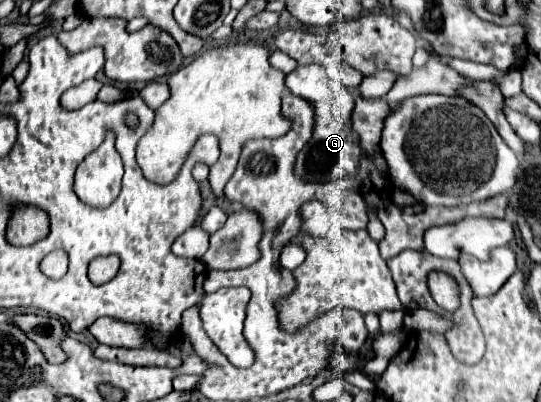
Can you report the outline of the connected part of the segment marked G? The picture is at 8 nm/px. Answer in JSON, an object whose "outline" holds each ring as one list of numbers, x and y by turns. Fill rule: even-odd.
{"outline":[[317,64,297,66,291,74,285,76,285,84,295,96,305,98,315,112,313,138,295,158,295,168,293,168,295,176,299,176,303,182,327,182,327,180,353,176,359,170,359,162,361,162,359,136,351,124,351,112,355,106,353,94,343,84,331,82,323,66]]}

